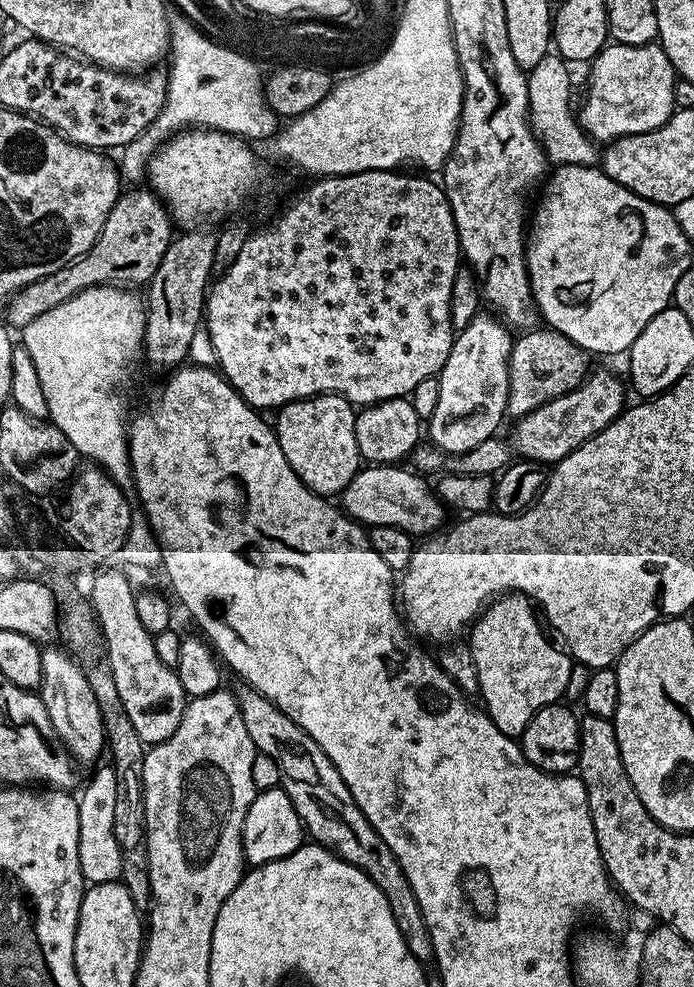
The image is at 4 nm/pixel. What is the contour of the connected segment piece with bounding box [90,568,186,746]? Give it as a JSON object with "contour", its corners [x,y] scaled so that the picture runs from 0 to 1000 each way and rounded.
{"contour":[[[156,575],[141,581],[133,588],[130,607],[150,643],[153,671],[167,688],[170,707],[176,707],[176,715],[182,715],[182,723],[187,723],[187,733],[199,740],[199,748],[205,748],[207,755],[232,754],[256,740],[268,706],[251,678],[228,667],[220,641],[213,640],[199,626],[197,597],[190,597],[184,580],[174,579]]]}

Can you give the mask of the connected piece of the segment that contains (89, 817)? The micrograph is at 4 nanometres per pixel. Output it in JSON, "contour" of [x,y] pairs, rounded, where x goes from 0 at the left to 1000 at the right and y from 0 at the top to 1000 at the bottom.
{"contour":[[[151,776],[151,778],[140,777],[137,779],[138,787],[128,792],[121,798],[121,803],[114,803],[112,814],[115,820],[112,821],[112,873],[118,873],[118,886],[121,887],[122,893],[128,897],[134,896],[166,896],[173,891],[176,886],[176,861],[170,861],[170,849],[164,849],[164,813],[170,813],[170,788],[167,787],[167,779],[160,776]]]}

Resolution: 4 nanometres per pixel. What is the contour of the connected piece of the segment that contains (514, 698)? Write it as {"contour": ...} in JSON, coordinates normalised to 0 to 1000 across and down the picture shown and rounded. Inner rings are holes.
{"contour":[[[728,602],[707,609],[677,636],[690,708],[697,708],[696,716],[712,736],[739,748],[752,746],[772,721],[811,706],[827,675],[817,660],[801,658],[784,645],[772,624],[774,617],[759,604]]]}

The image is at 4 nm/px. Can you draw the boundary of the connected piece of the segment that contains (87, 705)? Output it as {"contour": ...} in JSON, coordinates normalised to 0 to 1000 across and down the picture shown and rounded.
{"contour":[[[91,656],[62,658],[61,691],[55,704],[72,723],[72,732],[78,732],[84,748],[104,765],[105,771],[111,775],[137,775],[137,770],[153,762],[147,719],[141,715],[141,707],[135,707],[135,699],[130,699],[130,691],[124,691],[124,683]]]}

